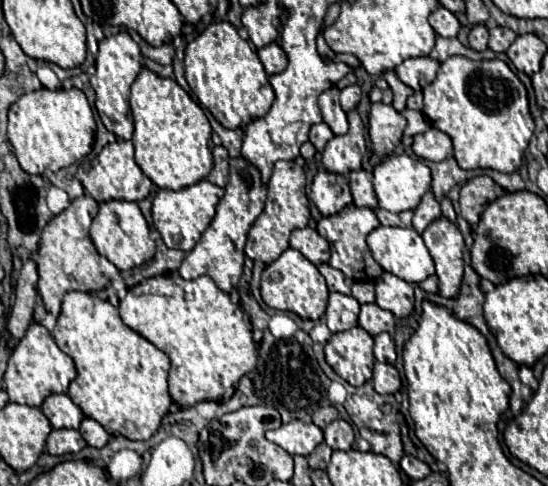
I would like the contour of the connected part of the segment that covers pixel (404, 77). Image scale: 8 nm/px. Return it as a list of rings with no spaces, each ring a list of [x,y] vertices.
[[[409,58],[399,68],[395,68],[397,78],[407,84],[409,88],[425,88],[429,82],[435,80],[439,64],[433,58]]]

